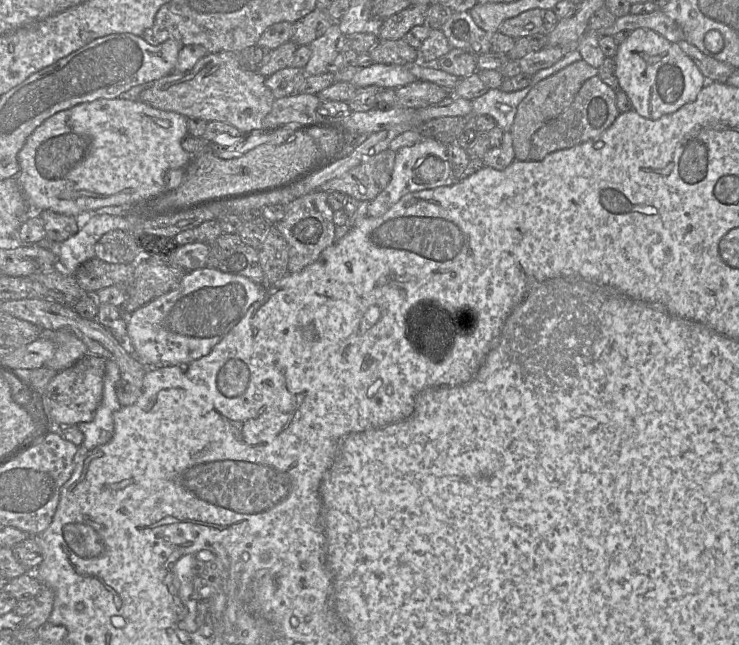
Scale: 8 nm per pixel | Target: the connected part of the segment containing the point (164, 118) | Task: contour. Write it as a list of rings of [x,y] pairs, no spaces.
[[[123,98],[99,99],[75,106],[59,112],[44,121],[27,138],[18,153],[20,172],[17,176],[21,191],[27,206],[32,213],[51,210],[56,213],[77,216],[82,212],[94,212],[103,207],[128,206],[136,201],[149,201],[158,196],[163,188],[167,174],[175,169],[182,168],[190,161],[190,154],[182,148],[182,141],[187,136],[187,118],[181,114],[153,108],[139,100],[125,100]]]

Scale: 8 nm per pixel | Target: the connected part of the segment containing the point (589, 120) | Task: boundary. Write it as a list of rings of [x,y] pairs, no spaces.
[[[598,75],[589,78],[583,83],[572,103],[534,133],[529,160],[540,161],[552,152],[571,148],[599,136],[610,127],[619,113],[616,90],[605,84]]]

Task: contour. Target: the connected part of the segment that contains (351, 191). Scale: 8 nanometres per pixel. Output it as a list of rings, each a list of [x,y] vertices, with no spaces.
[[[386,149],[346,172],[339,178],[334,178],[322,184],[316,191],[342,192],[359,201],[372,201],[389,183],[394,167],[396,152]]]

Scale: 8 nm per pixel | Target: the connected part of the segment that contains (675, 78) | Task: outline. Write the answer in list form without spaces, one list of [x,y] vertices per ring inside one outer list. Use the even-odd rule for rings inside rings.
[[[647,28],[630,31],[626,40],[618,45],[613,59],[618,90],[627,94],[632,109],[646,119],[656,120],[694,101],[707,83],[699,68],[677,43]]]

